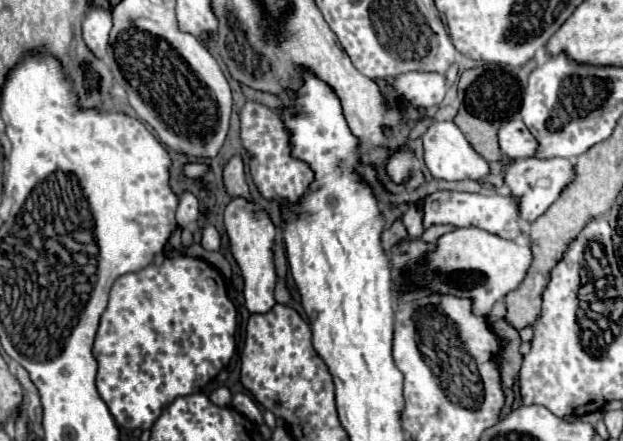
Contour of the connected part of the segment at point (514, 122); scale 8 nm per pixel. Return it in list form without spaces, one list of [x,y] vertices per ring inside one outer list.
[[[511,119],[499,129],[499,145],[501,153],[513,159],[533,157],[539,149],[537,139],[531,135],[521,119]]]

